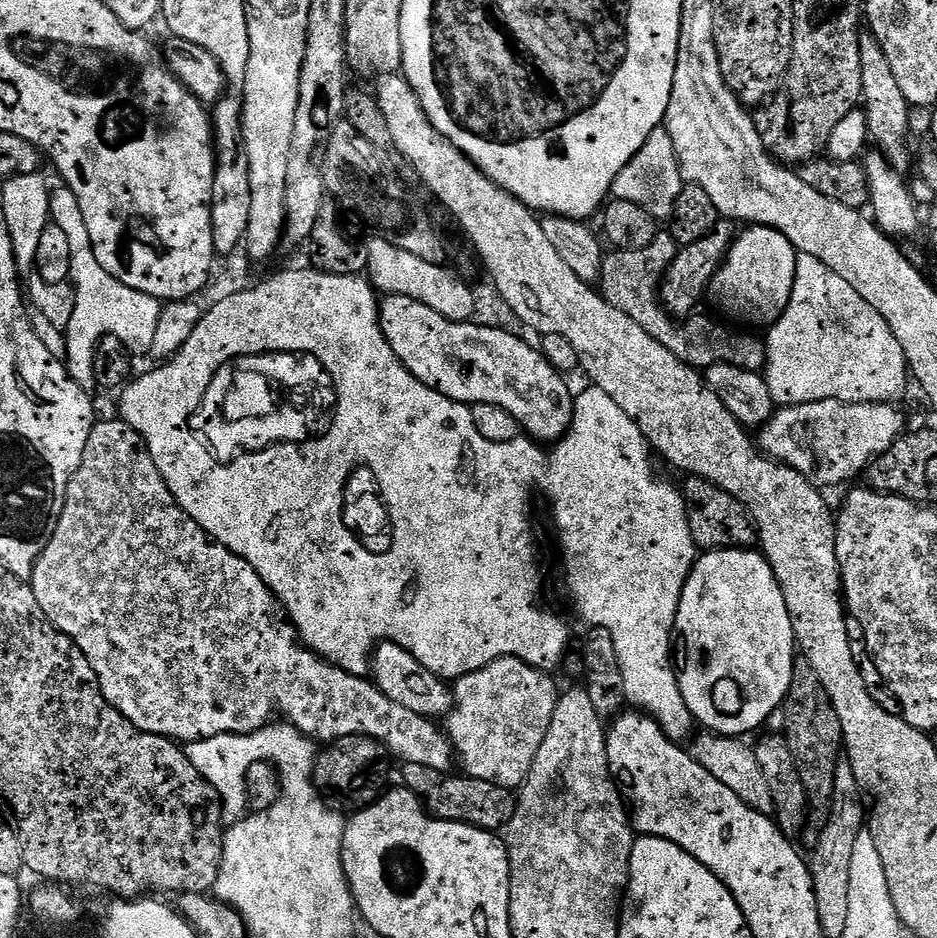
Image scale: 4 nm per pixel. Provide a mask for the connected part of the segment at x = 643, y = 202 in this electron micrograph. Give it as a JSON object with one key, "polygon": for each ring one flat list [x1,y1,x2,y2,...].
{"polygon":[[661,126,655,128,646,138,646,146,634,154,634,158,618,174,612,183,611,195,618,200,634,202,634,206,642,206,657,221,664,222,669,219,678,202,678,194,686,187,686,181,680,175,680,163,674,150,674,142,670,142,668,129]]}

